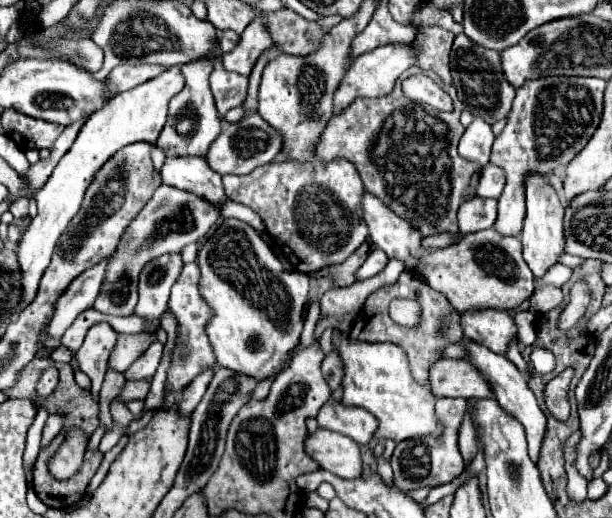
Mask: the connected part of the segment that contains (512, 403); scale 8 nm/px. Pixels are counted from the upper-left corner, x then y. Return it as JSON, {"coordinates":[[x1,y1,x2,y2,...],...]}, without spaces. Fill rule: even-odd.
{"coordinates":[[460,340,456,344,466,350,470,364,478,372,482,372,482,376,490,382,490,388,492,388,494,398,498,400,498,404,502,408,506,408,506,412,514,412,514,416,524,424,526,438,528,438,528,452,530,452,530,458,536,462,538,460,538,452,540,452,540,444,542,444,542,436,544,436,544,430,546,430,546,416,540,410,540,406,538,406,532,390,528,388,526,376,504,354,496,354,490,348,486,348,484,344,478,344,474,340]]}

